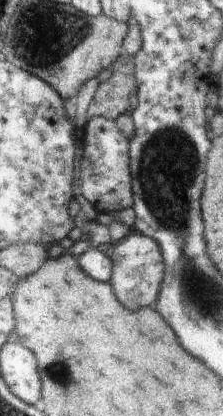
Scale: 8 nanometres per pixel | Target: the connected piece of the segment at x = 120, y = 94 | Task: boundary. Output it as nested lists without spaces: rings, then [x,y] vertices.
[[[123,53],[112,69],[113,75],[97,85],[93,101],[89,103],[88,119],[97,116],[115,120],[131,109],[131,93],[136,91],[135,59]]]

